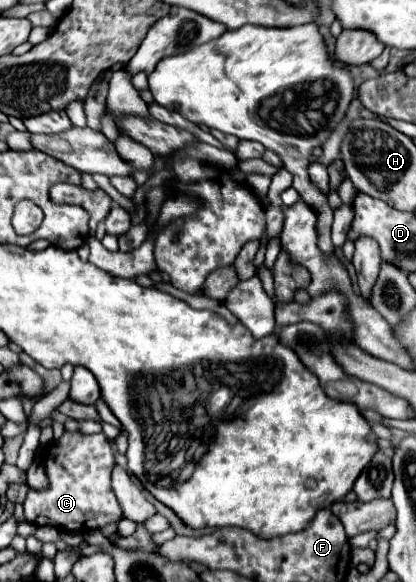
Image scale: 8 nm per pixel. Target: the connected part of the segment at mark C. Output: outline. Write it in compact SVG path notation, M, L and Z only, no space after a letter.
M64 431L64 435L48 445L42 465L48 475L48 487L42 491L28 489L24 501L24 521L32 525L52 525L62 531L86 533L122 519L122 509L110 485L114 453L104 433L82 435Z

